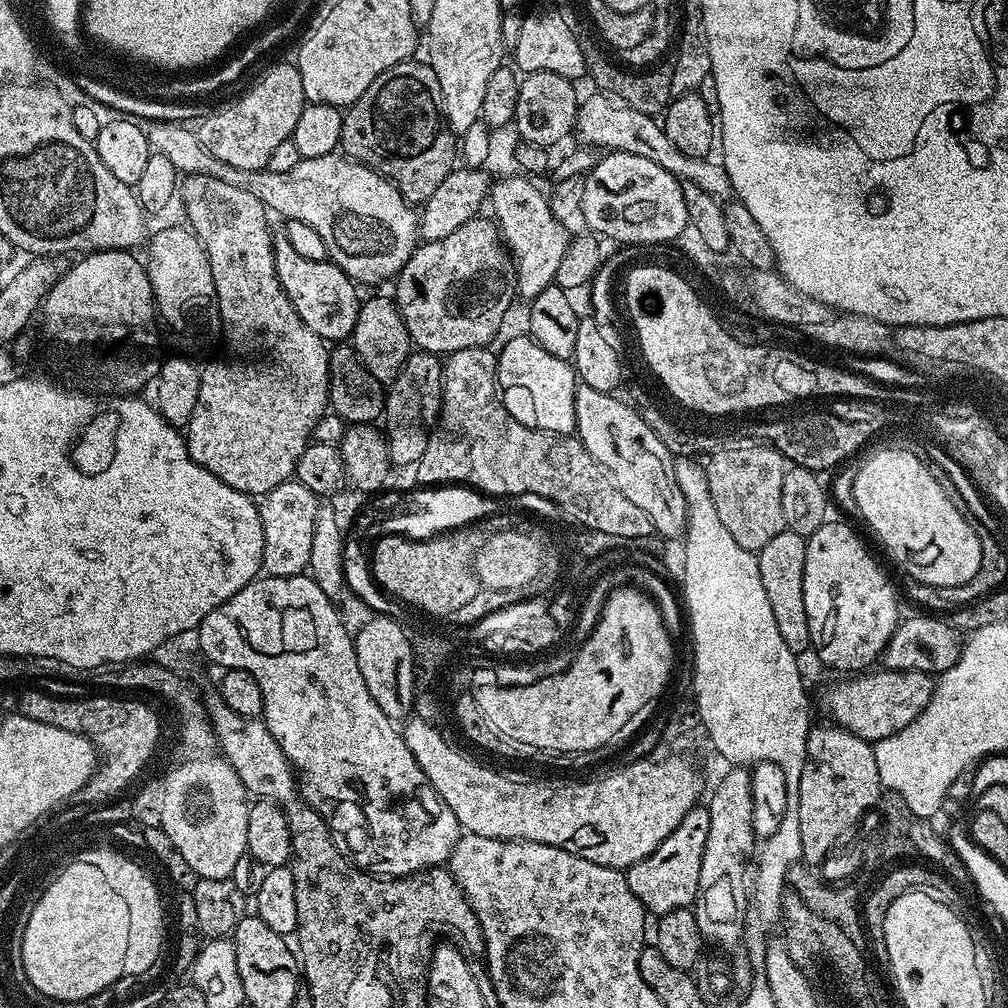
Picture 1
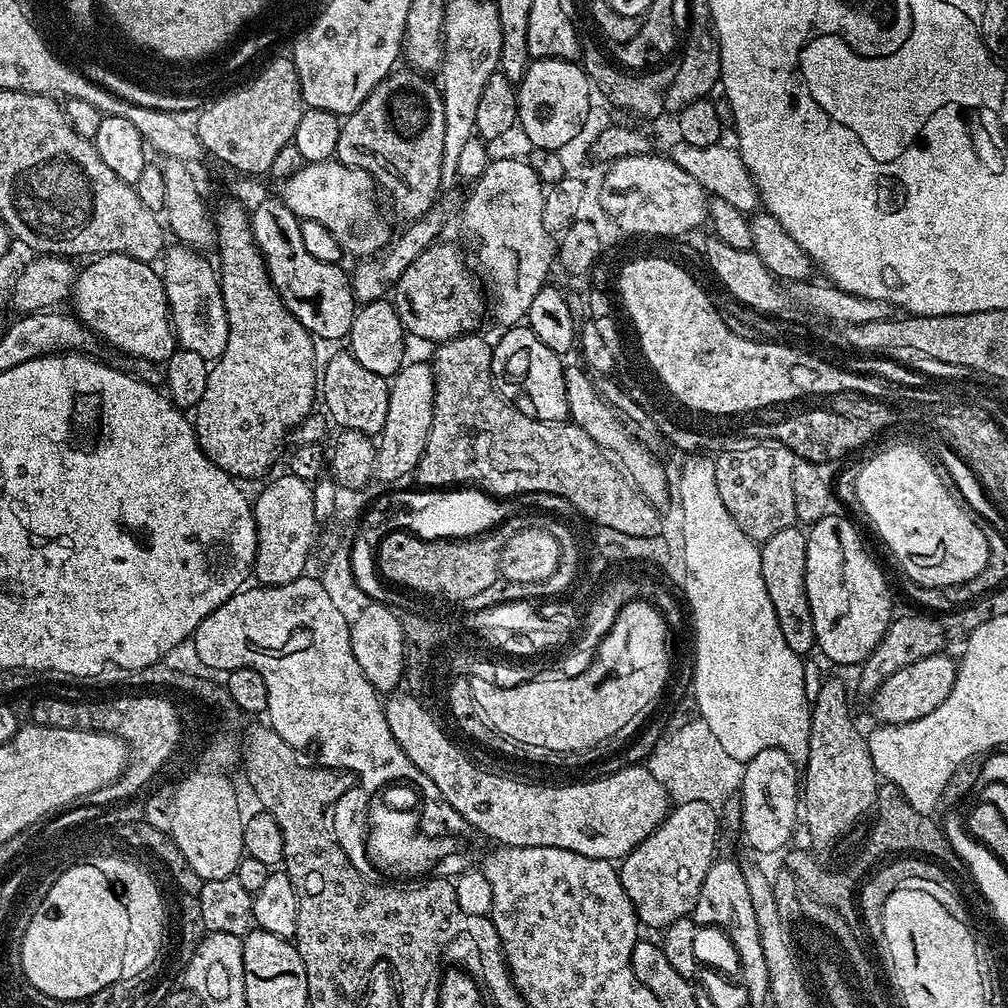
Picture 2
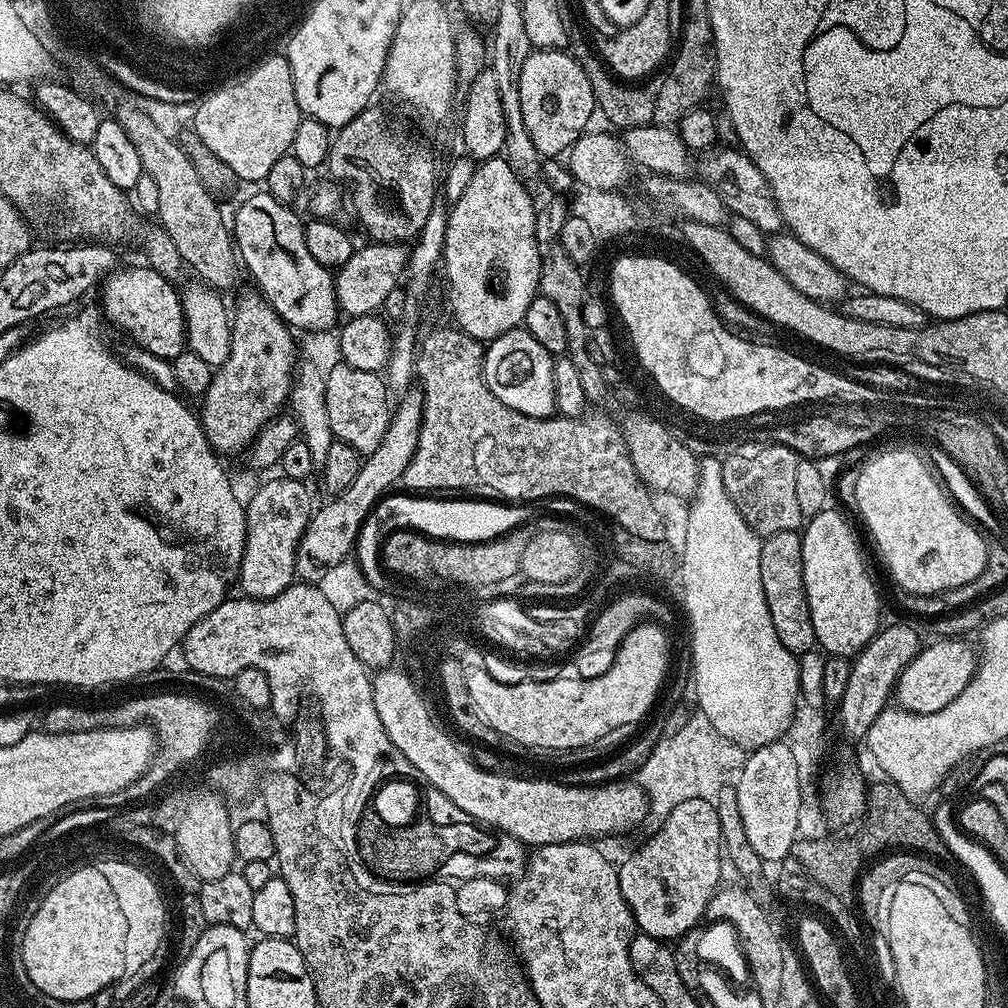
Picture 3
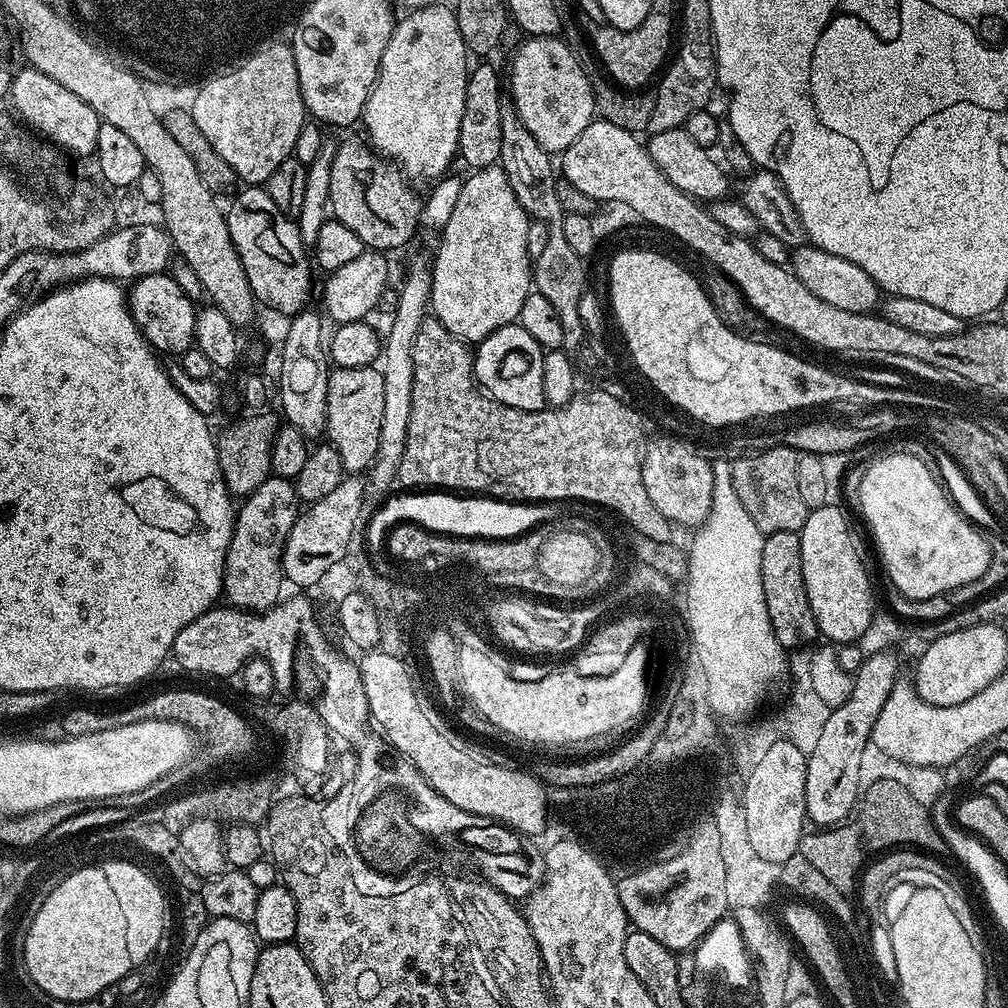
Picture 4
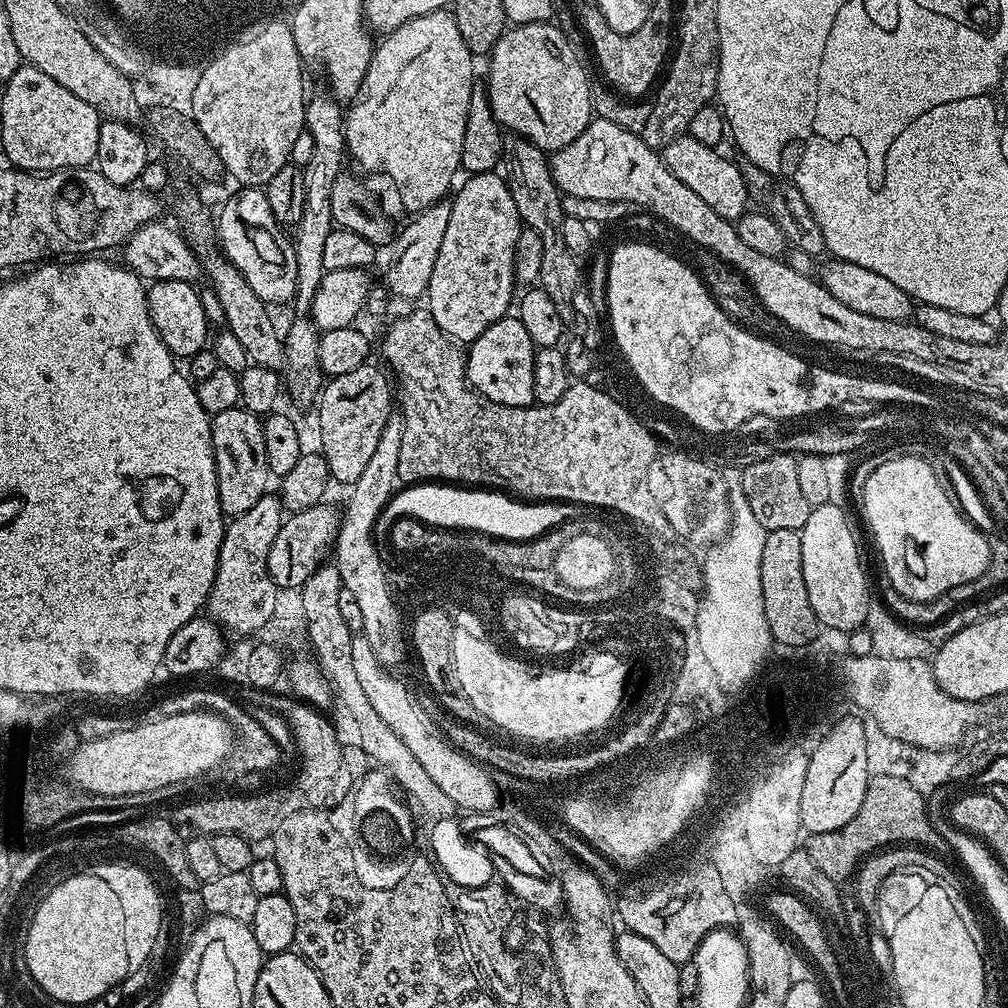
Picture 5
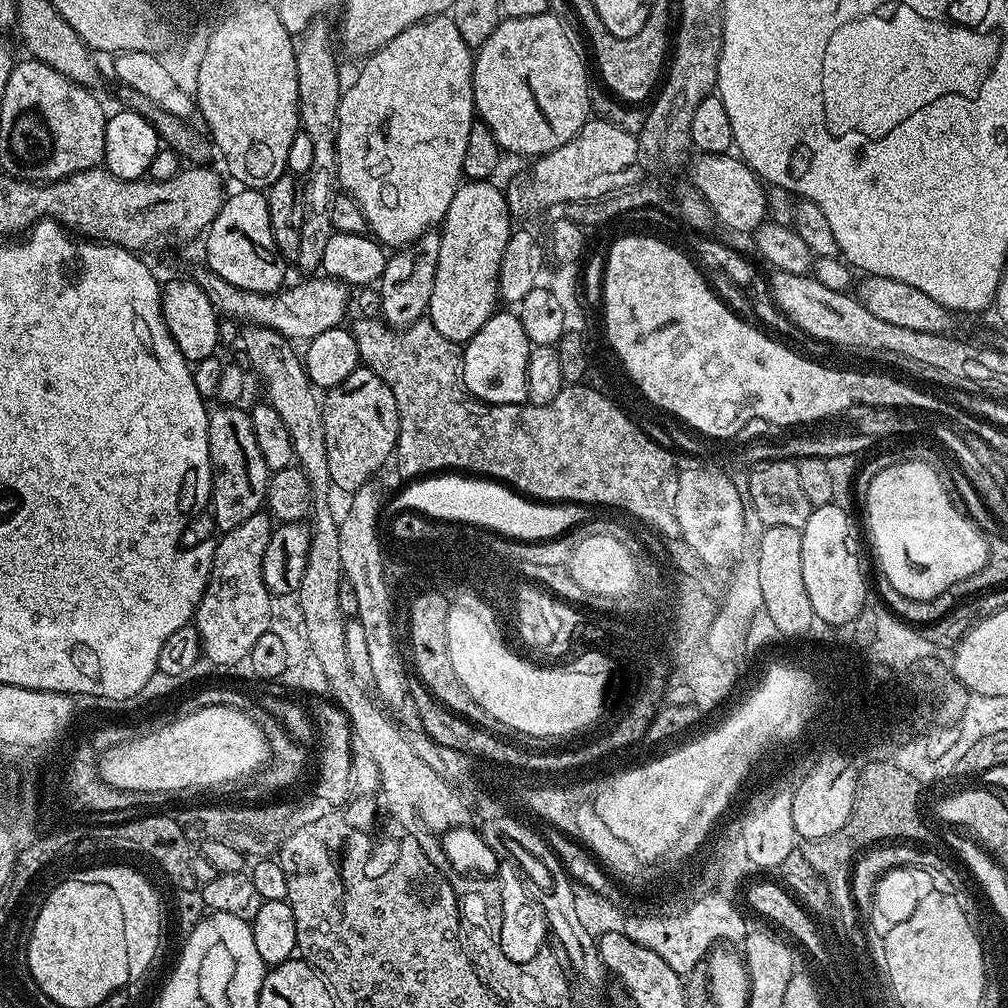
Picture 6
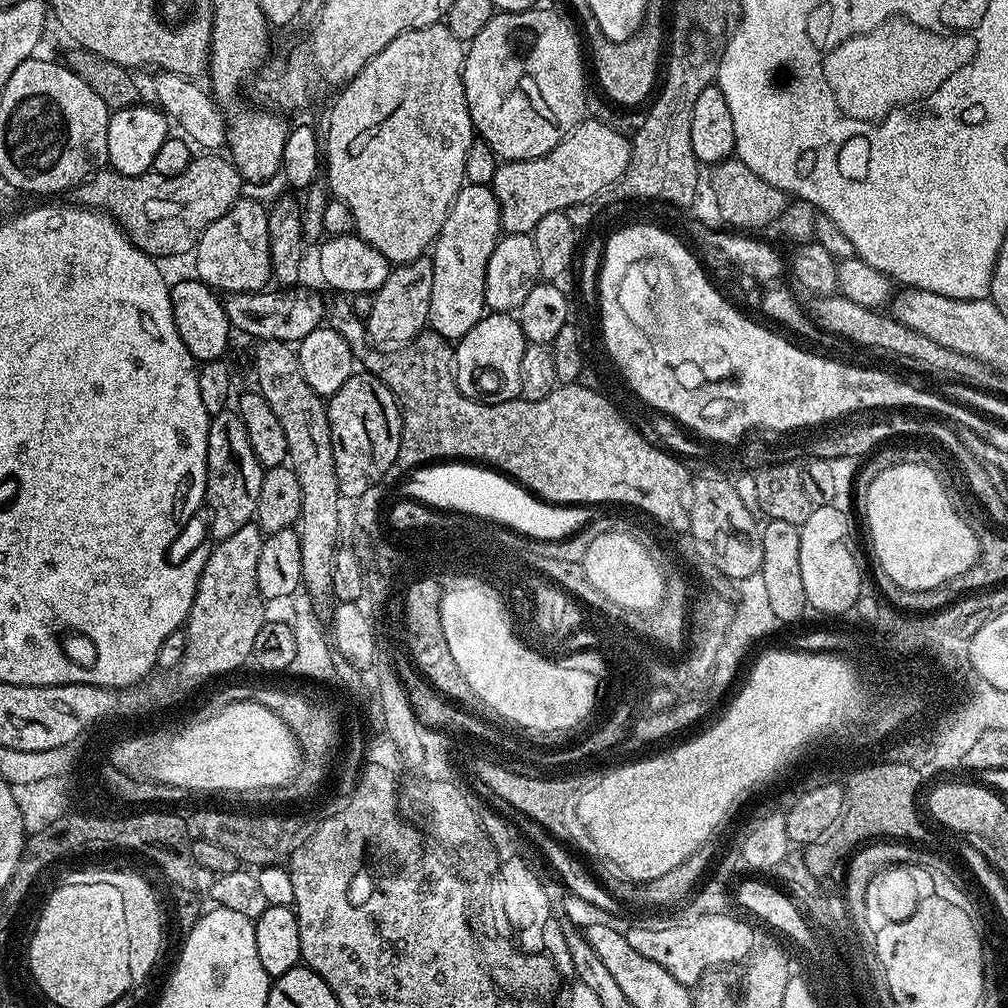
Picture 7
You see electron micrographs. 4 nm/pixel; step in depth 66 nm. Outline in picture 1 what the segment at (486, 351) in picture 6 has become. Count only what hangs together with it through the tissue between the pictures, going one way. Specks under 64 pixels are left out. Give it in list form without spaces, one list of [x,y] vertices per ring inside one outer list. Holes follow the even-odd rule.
[[[523,335],[506,341],[504,349],[499,349],[496,361],[499,387],[504,390],[521,388],[528,395],[528,408],[532,411],[530,420],[535,427],[556,436],[573,435],[576,431],[574,394],[578,383],[575,367],[567,360],[554,358],[554,354],[546,354],[531,335]]]

